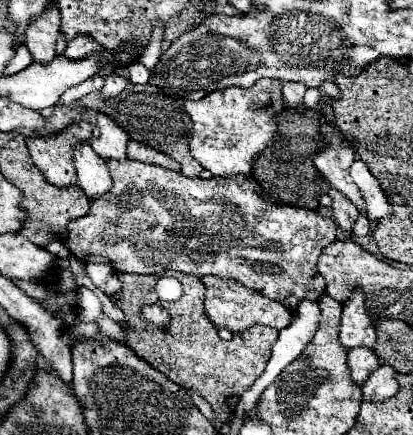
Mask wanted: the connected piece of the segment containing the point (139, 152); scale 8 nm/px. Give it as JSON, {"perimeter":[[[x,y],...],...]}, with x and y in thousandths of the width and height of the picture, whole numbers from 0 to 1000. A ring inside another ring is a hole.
{"perimeter":[[[312,324],[308,356],[312,356],[312,366],[327,366],[327,370],[370,375],[370,379],[400,379],[400,389],[433,393],[433,375],[419,361],[404,361],[400,352],[385,352],[380,343],[366,343],[366,338],[356,338],[356,333],[337,329],[337,324]]]}

